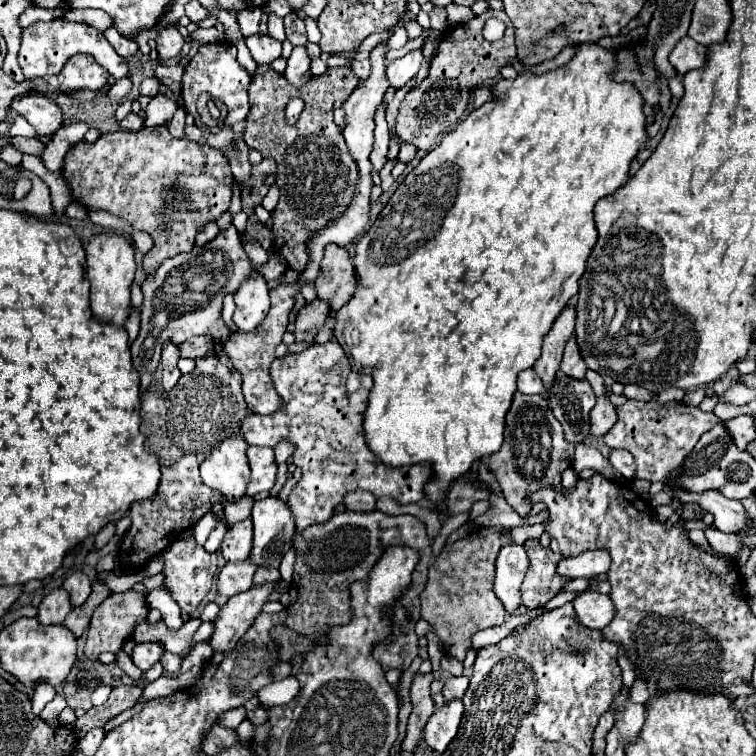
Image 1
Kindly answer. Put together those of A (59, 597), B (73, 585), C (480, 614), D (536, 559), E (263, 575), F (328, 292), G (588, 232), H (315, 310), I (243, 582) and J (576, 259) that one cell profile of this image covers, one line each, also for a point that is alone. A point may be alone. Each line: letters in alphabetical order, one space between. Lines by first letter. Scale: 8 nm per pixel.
A
B
C
D
E
F
G J
H
I

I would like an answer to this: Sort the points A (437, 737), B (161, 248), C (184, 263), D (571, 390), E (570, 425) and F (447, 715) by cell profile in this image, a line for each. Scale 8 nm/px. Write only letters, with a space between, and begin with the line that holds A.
A F
B
C
D E

